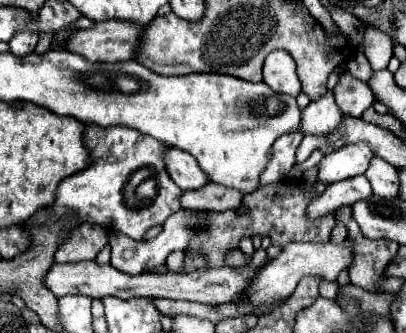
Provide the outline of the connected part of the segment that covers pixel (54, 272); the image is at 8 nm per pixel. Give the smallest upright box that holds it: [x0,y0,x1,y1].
[43,260,257,306]

